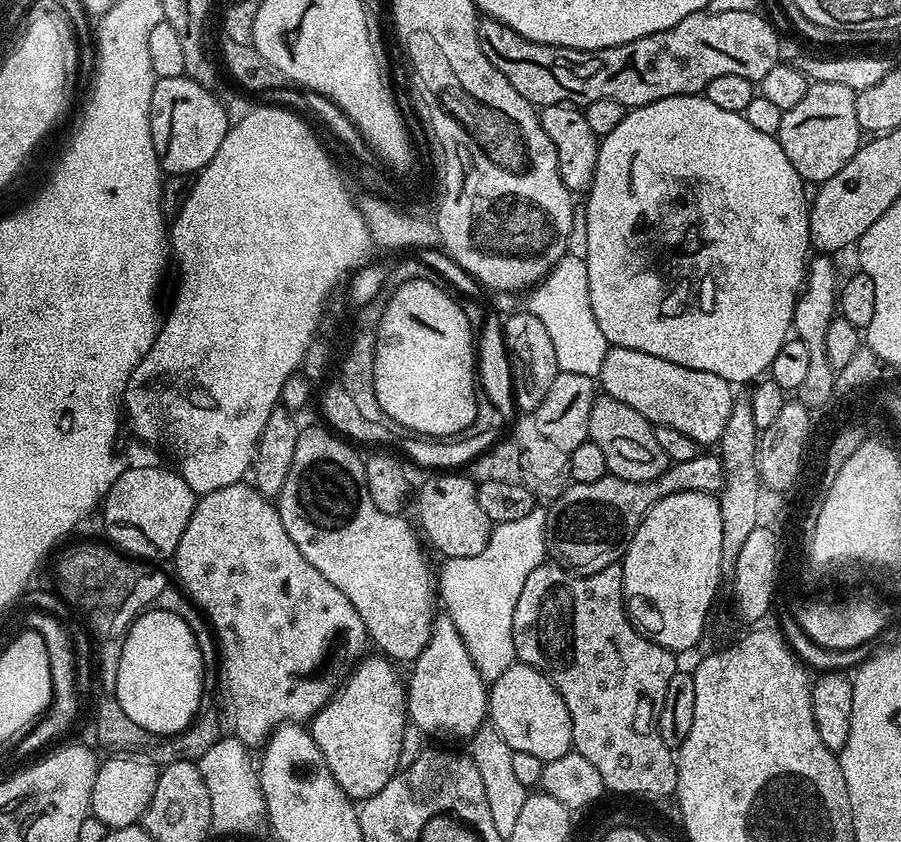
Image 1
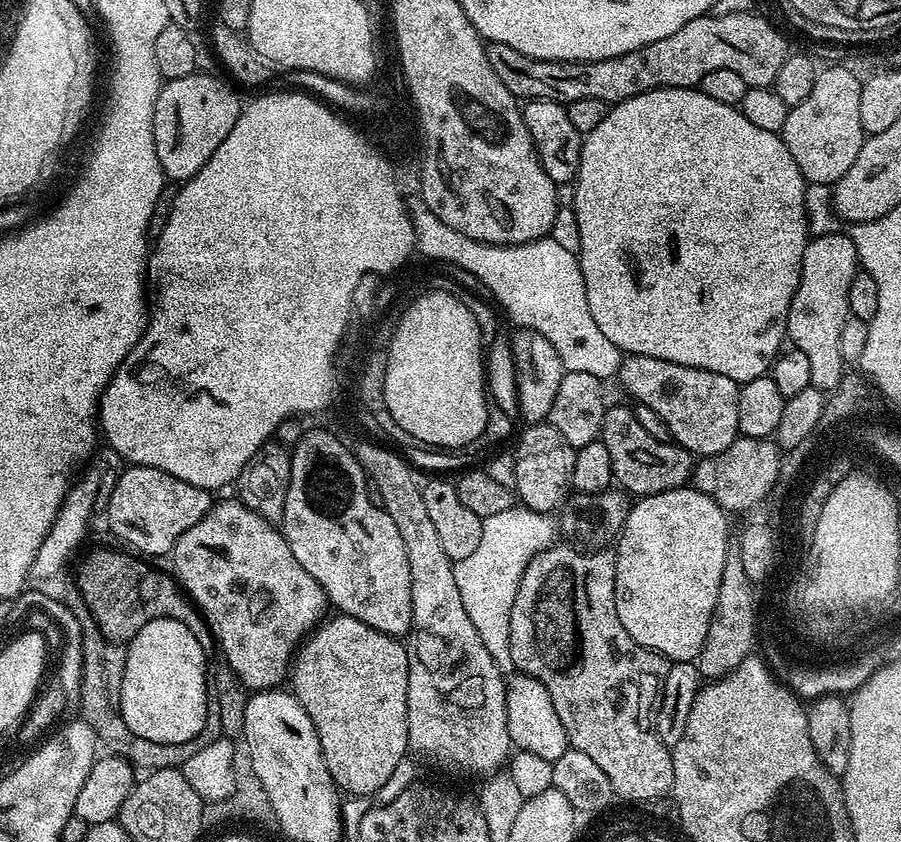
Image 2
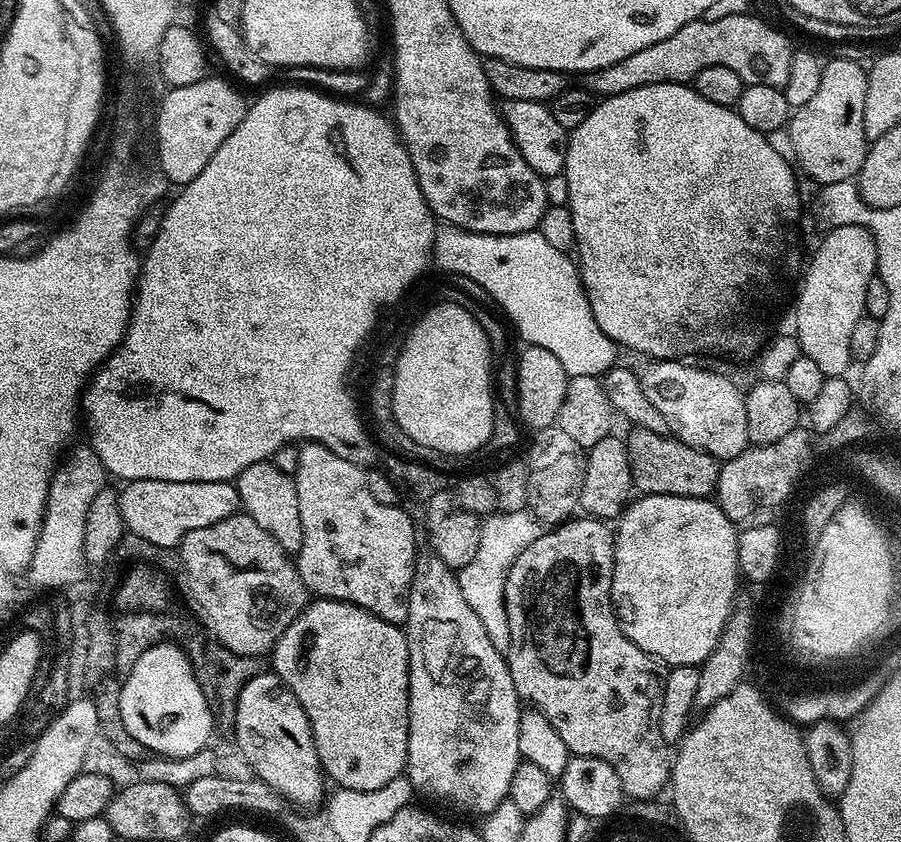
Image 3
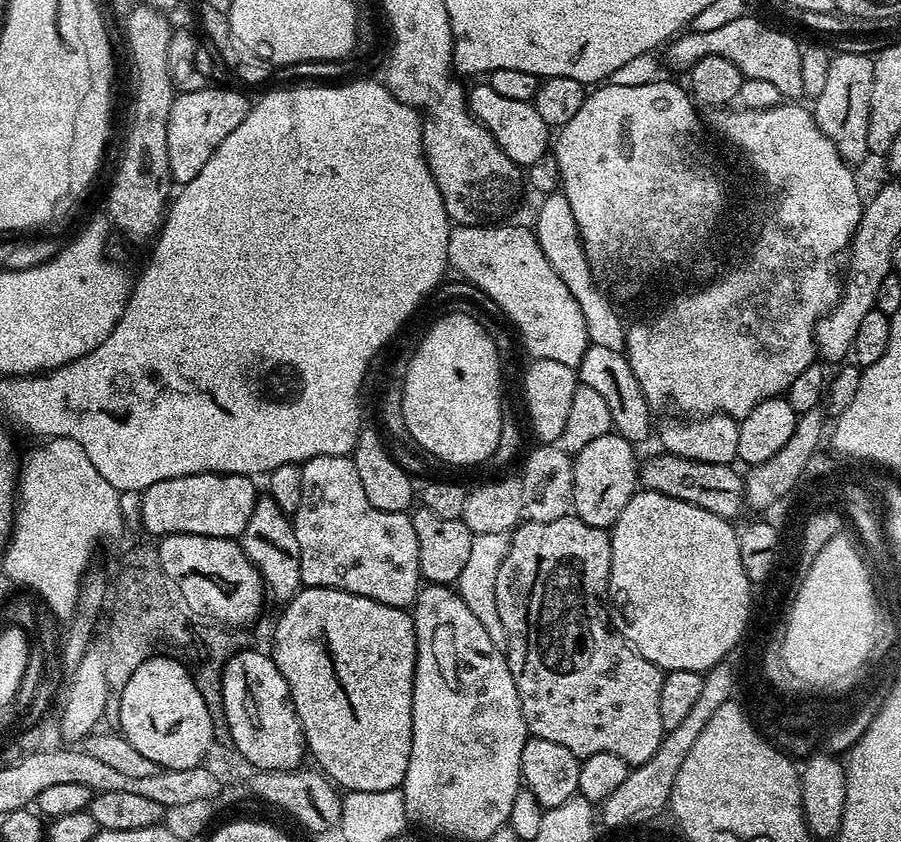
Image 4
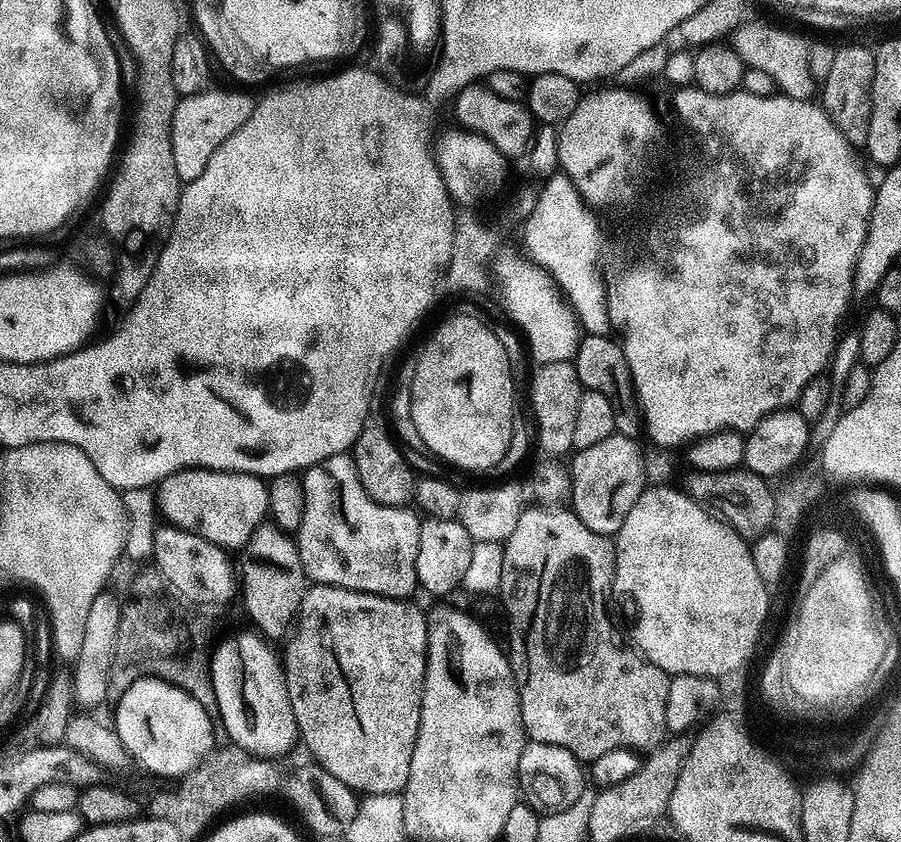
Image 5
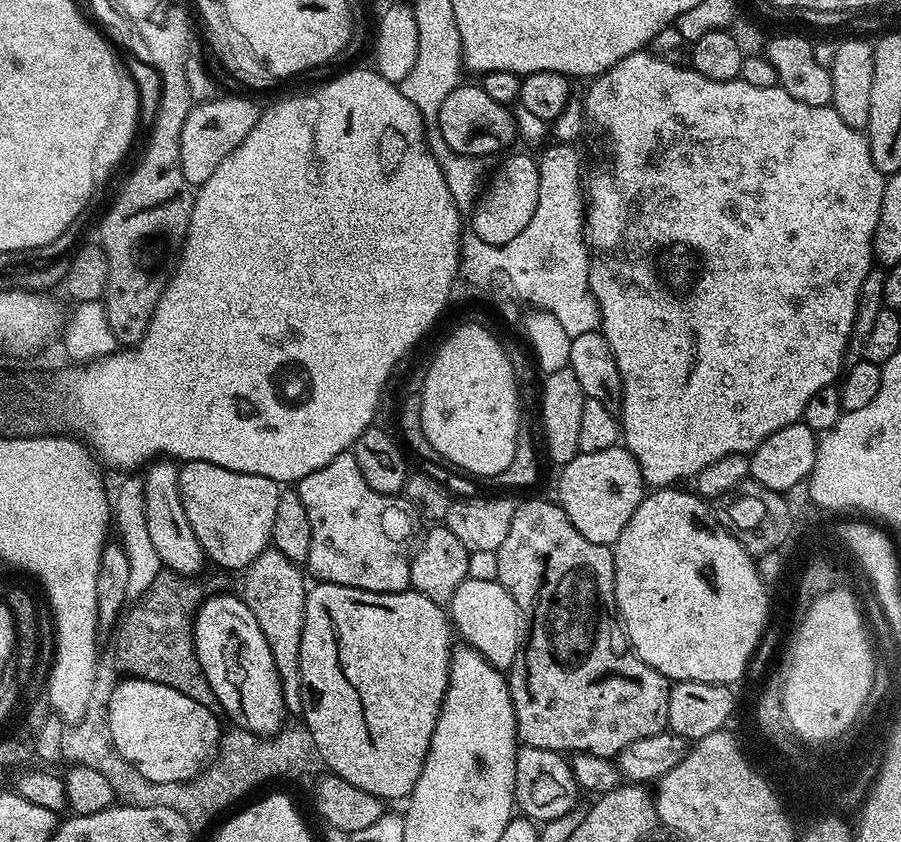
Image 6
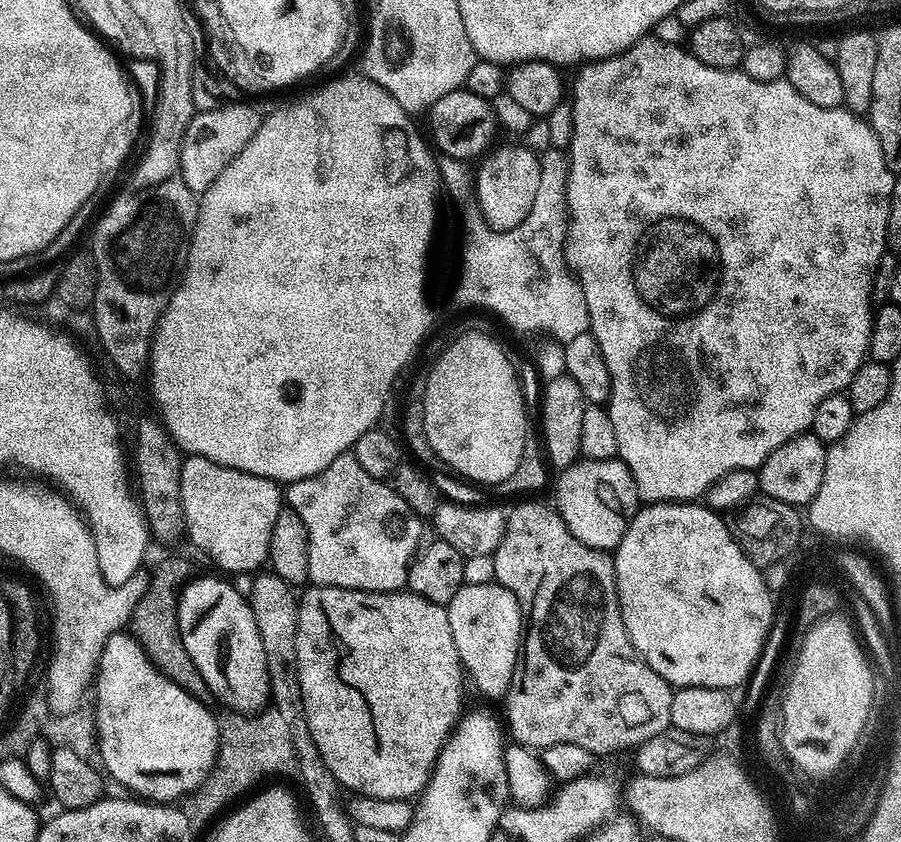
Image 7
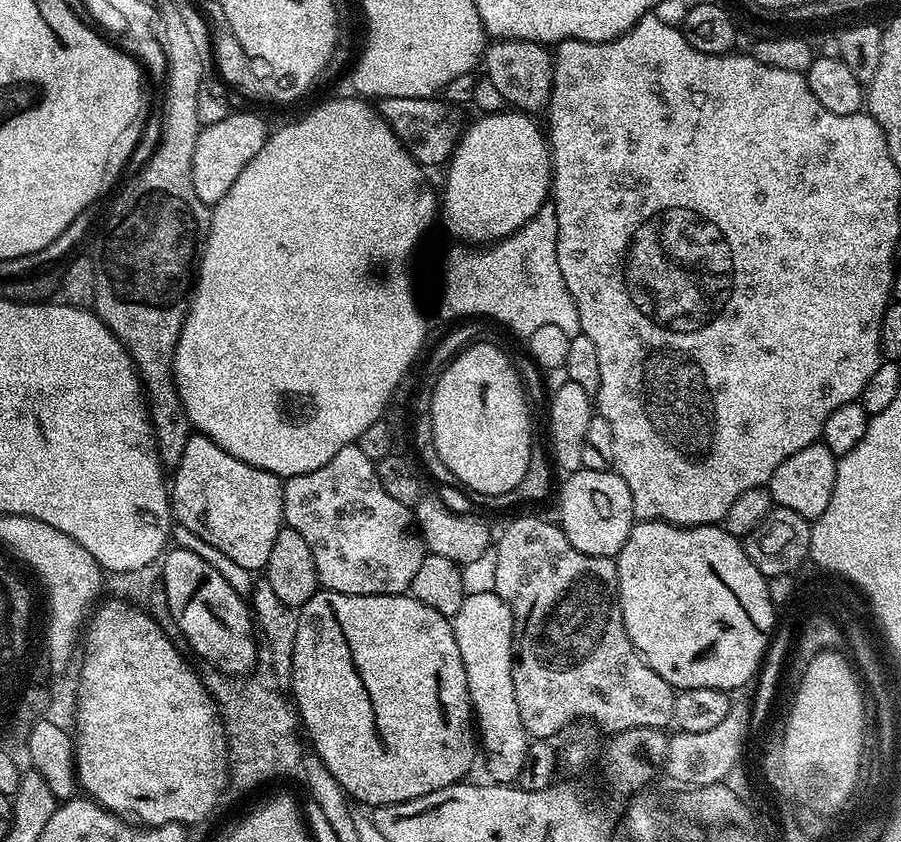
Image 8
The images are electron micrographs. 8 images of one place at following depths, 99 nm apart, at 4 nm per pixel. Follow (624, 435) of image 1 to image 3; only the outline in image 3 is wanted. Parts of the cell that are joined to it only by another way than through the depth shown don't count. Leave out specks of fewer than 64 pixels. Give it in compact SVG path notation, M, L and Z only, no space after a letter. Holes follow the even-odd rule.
M633 427L632 433L626 436L628 449L628 465L632 471L632 488L640 494L649 496L703 496L711 497L716 490L716 473L718 461L716 457L700 452L697 448L686 446L680 440L667 435L651 432L645 428Z

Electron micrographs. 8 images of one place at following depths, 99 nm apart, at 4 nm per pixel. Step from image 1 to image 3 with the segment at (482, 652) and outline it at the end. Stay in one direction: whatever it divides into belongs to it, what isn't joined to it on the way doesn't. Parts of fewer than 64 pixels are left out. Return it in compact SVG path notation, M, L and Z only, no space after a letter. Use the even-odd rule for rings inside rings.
M527 510L523 512L497 511L495 514L485 515L480 526L478 550L471 562L466 562L466 566L458 572L466 602L470 602L474 614L478 614L478 619L482 621L482 627L486 630L490 642L494 642L496 649L502 653L507 653L512 637L508 601L504 599L508 568L514 562L514 558L518 558L518 554L524 547L540 536L541 531L541 522Z

